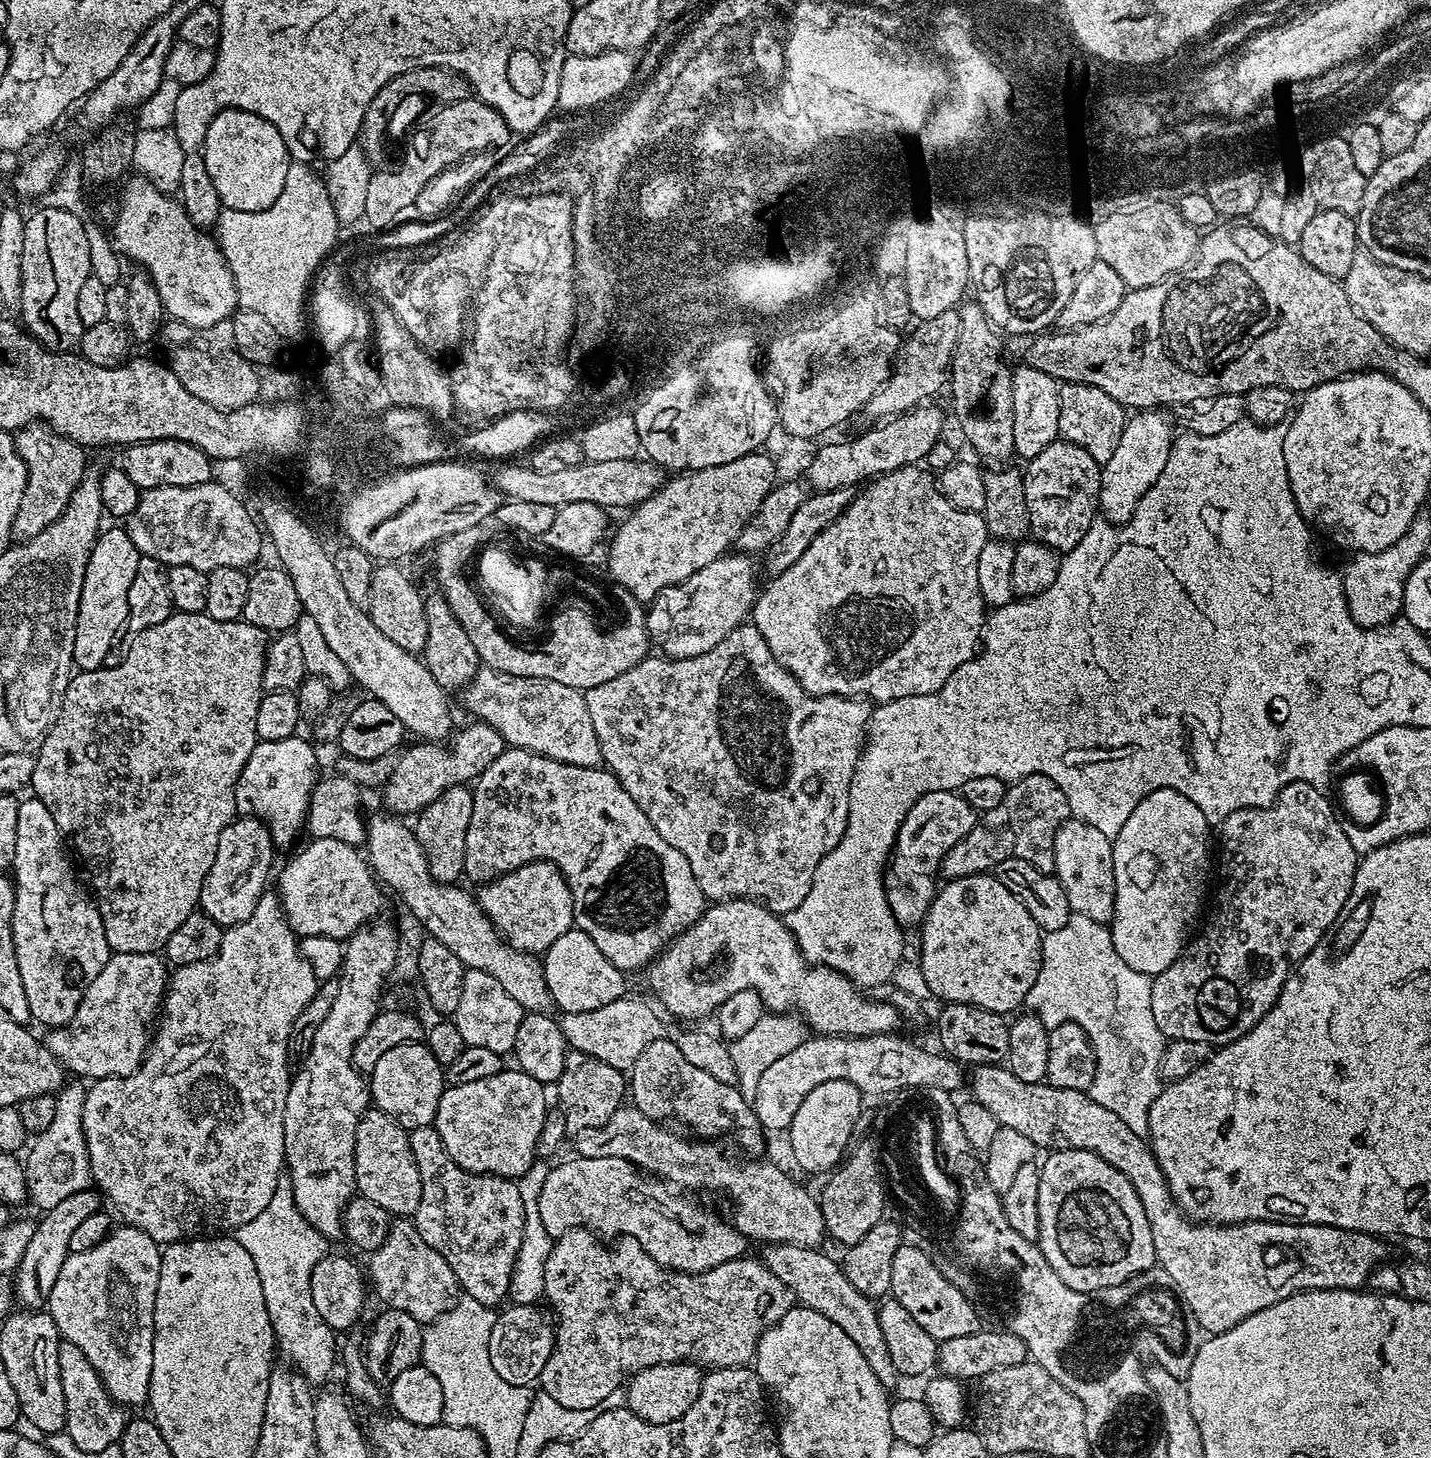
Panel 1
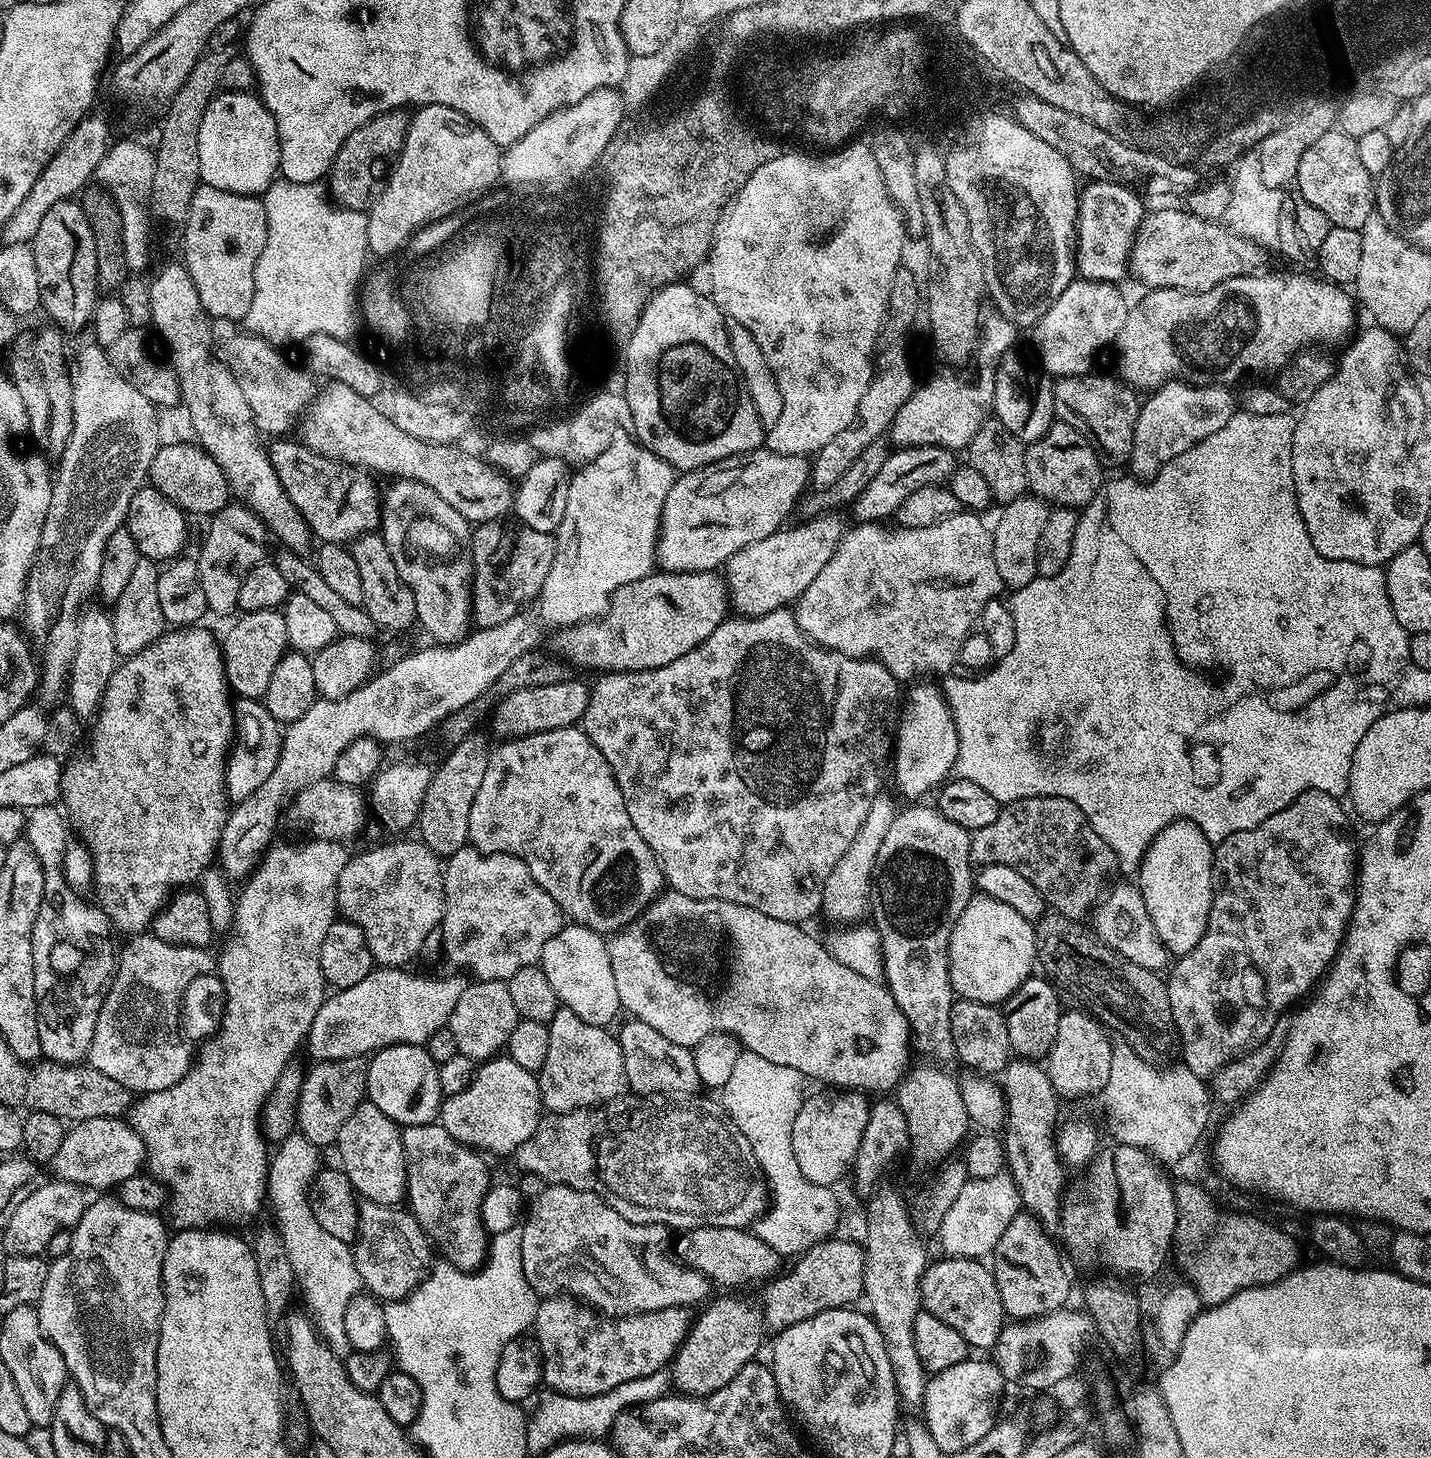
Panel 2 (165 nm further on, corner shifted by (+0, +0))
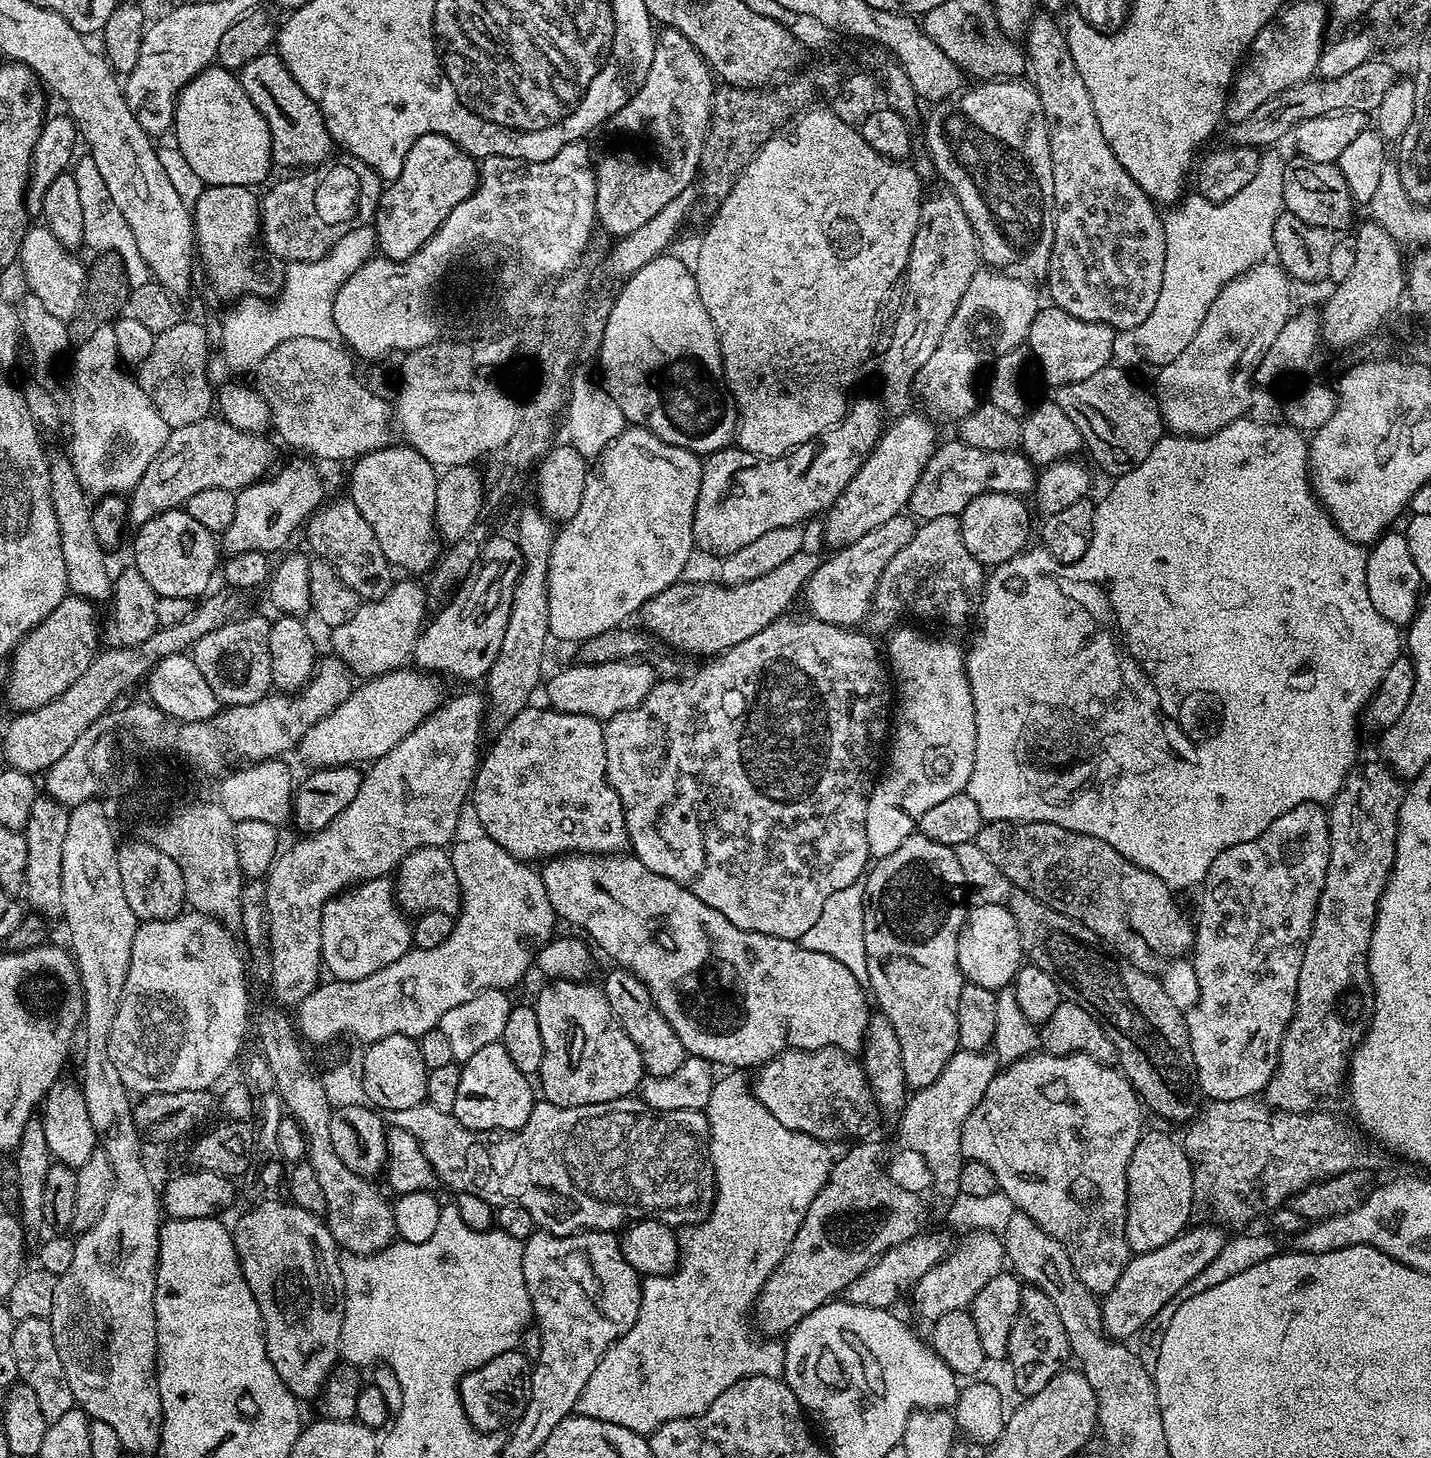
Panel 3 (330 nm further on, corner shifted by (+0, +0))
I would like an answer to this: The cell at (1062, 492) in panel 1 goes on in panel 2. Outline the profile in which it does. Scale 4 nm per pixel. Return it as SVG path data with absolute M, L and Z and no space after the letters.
M1059 422L1052 423L1050 430L1046 430L1042 438L1031 441L1024 449L1024 457L1031 495L1039 496L1052 506L1083 509L1094 498L1106 476L1090 442L1086 442L1086 438L1082 438L1082 434L1074 430L1074 426Z

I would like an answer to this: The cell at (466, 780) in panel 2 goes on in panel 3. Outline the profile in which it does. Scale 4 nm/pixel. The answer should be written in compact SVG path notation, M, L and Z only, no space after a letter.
M531 506L520 516L520 521L516 524L516 537L514 537L514 543L517 548L520 549L520 557L524 560L524 568L520 571L520 577L516 583L516 589L514 590L514 598L512 599L512 609L510 610L510 622L506 626L506 638L502 638L502 650L498 650L498 658L494 658L494 666L490 666L488 675L486 677L486 683L488 683L488 692L486 691L486 724L490 729L493 728L493 733L499 734L504 731L504 727L515 718L521 710L529 707L530 701L528 700L532 696L532 691L536 687L538 689L542 684L542 677L540 678L540 671L544 668L544 651L548 648L548 640L550 641L550 633L548 630L548 563L550 562L550 550L552 549L552 543L556 541L556 532L554 531L553 521L549 520L539 507Z

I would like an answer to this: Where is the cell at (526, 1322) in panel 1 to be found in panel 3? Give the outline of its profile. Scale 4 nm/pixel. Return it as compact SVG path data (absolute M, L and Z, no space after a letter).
M523 1351L503 1352L490 1358L481 1368L467 1372L460 1379L460 1402L468 1415L469 1425L483 1431L503 1429L503 1424L515 1422L528 1405L528 1385L530 1383L530 1360Z

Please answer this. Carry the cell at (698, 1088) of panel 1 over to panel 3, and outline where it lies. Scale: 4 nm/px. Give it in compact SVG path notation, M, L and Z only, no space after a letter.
M612 970L602 981L604 997L610 1002L610 1010L614 1018L618 1018L620 1028L626 1030L630 1042L638 1046L638 1054L642 1054L644 1071L648 1076L669 1076L682 1066L685 1050L682 1042L678 1042L678 1034L670 1030L670 1022L662 1018L658 1006L652 1000L650 990L646 990L644 983L632 972L627 970Z

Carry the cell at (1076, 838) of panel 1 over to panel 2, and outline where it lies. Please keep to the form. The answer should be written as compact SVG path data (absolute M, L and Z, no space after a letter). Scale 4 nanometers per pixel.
M1120 884L1116 887L1113 885L1110 893L1093 909L1093 918L1092 928L1096 938L1110 949L1118 951L1122 957L1155 972L1163 971L1161 969L1169 965L1170 953L1157 938L1150 914L1146 911L1145 900L1137 885Z

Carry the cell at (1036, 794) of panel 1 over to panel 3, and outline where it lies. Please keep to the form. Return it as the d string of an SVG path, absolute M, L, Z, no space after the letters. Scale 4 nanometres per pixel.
M990 820L987 821L977 834L975 844L978 850L982 850L982 854L986 854L986 858L990 858L990 862L994 862L994 866L998 866L998 870L1002 870L1002 874L1006 874L1006 878L1011 882L1013 888L1020 888L1022 891L1030 893L1034 898L1041 900L1048 907L1052 907L1060 914L1068 915L1088 927L1096 937L1115 955L1125 959L1129 964L1134 965L1138 970L1159 973L1169 961L1177 958L1184 958L1191 953L1194 947L1194 924L1190 919L1184 920L1184 916L1180 913L1180 908L1176 905L1173 889L1166 886L1166 882L1162 882L1162 878L1155 876L1153 872L1142 870L1134 862L1130 862L1122 854L1118 854L1118 850L1114 850L1114 846L1110 846L1110 842L1102 842L1102 838L1094 838L1086 834L1078 834L1074 830L1066 830L1062 826L1054 826L1050 822L1034 822L1033 820Z

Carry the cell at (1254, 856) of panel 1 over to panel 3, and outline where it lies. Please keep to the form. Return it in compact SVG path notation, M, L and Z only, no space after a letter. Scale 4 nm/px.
M1299 804L1294 806L1294 810L1286 810L1286 814L1274 818L1274 822L1270 822L1270 826L1266 826L1266 830L1258 834L1258 838L1250 842L1238 842L1238 846L1230 846L1222 850L1218 858L1214 858L1202 885L1204 897L1200 900L1200 921L1197 919L1194 924L1194 947L1190 953L1190 961L1194 973L1197 974L1198 998L1196 1004L1186 1012L1190 1046L1196 1067L1196 1082L1200 1086L1201 1093L1209 1101L1259 1097L1272 1075L1276 1073L1276 1067L1280 1065L1280 1047L1284 1041L1284 1032L1296 1012L1296 991L1298 990L1298 974L1302 970L1304 943L1310 938L1312 923L1316 918L1316 907L1326 882L1329 862L1330 830L1328 814L1325 805L1322 804Z

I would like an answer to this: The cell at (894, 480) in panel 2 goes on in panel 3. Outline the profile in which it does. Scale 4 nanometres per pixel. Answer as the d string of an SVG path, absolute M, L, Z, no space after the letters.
M953 438L949 444L941 443L932 453L930 462L926 462L908 499L907 511L920 522L943 516L959 517L980 494L1005 492L1011 496L1027 497L1027 492L1029 495L1035 489L1037 475L1037 465L1030 463L1023 451L982 450Z

